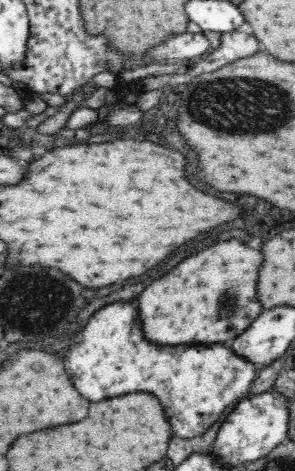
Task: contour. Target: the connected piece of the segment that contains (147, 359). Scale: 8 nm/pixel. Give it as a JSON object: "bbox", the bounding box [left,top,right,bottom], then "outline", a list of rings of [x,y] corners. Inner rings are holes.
{"bbox":[64,301,256,437],"outline":[[[116,301],[112,305],[102,307],[98,313],[90,317],[86,327],[74,337],[78,343],[72,343],[64,355],[66,373],[74,381],[74,387],[82,393],[82,397],[90,401],[102,401],[108,397],[118,397],[134,391],[150,391],[154,393],[166,407],[166,415],[172,419],[170,425],[178,437],[196,437],[212,427],[220,415],[240,401],[244,393],[250,389],[250,383],[256,379],[256,365],[240,355],[236,355],[230,347],[220,343],[212,345],[154,345],[144,337],[138,309],[128,301]]]}

